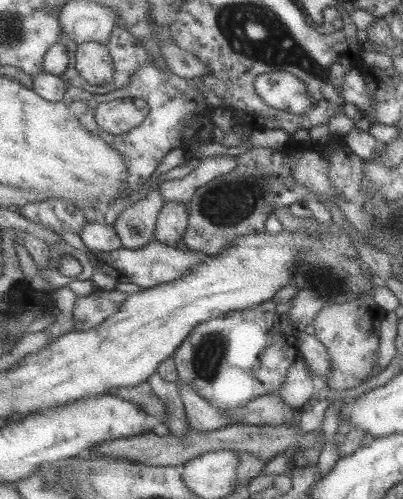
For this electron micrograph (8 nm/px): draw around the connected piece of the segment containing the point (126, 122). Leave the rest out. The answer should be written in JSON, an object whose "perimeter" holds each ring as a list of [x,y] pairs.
{"perimeter":[[[124,97],[101,103],[97,109],[97,121],[109,133],[123,135],[139,128],[151,112],[152,107],[147,100]]]}

